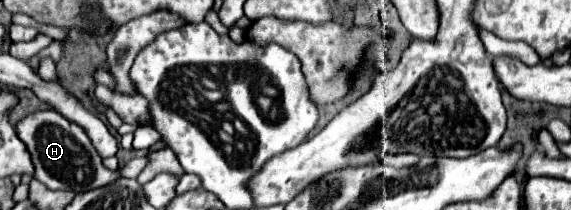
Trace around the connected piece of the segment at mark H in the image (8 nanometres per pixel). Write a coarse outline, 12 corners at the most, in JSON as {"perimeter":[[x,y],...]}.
{"perimeter":[[32,112],[16,134],[34,178],[80,194],[122,178],[60,112]]}

